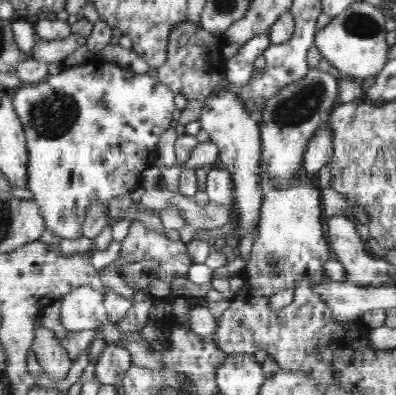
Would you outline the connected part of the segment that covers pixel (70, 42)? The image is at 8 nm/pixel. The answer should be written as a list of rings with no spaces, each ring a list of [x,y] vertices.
[[[70,34],[66,38],[61,39],[42,39],[36,38],[36,42],[32,48],[32,58],[44,61],[48,64],[64,63],[67,61],[78,48],[85,48],[87,38],[84,35]]]

